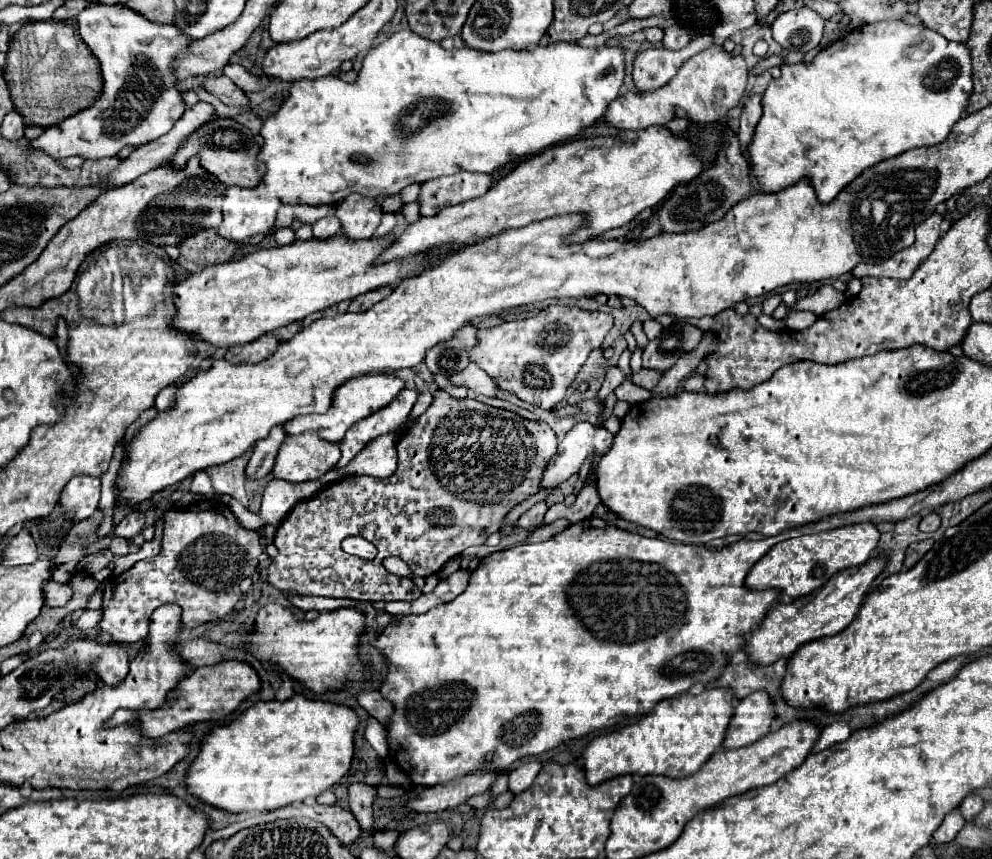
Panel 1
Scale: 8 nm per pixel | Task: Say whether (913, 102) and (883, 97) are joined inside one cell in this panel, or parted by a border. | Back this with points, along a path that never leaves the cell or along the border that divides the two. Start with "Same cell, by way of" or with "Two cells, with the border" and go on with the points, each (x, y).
Same cell, by way of (898, 104)

